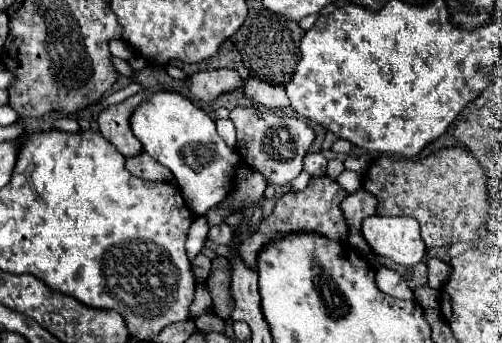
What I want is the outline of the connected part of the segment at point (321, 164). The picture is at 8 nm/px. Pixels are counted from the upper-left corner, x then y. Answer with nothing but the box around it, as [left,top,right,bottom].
[303,153,327,177]

